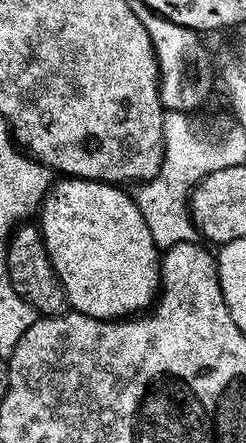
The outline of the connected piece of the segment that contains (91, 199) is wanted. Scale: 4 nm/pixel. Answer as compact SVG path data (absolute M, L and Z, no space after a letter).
M73 177L71 179L60 179L53 184L48 190L47 197L42 202L42 208L38 213L38 224L40 226L40 234L44 236L46 243L46 251L50 255L50 261L54 267L54 271L58 275L64 294L68 300L69 306L75 312L82 315L90 315L97 317L103 321L109 319L124 319L129 315L139 314L141 311L147 310L149 306L155 302L160 292L160 258L161 254L156 247L156 240L152 237L150 227L146 223L146 219L142 215L140 208L136 206L135 200L131 196L128 197L123 193L121 186L116 183L106 181L86 181L82 177Z

